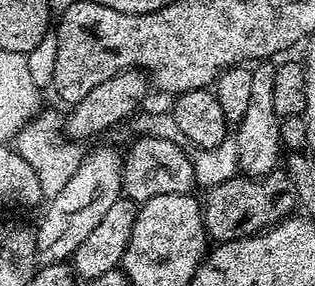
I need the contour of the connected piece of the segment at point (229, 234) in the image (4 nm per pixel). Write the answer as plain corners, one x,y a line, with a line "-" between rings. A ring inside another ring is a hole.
281,168
273,169
263,177
237,174
233,179
211,188
206,196
202,203
204,220
214,239
219,242
258,235
292,215
297,206
295,184

